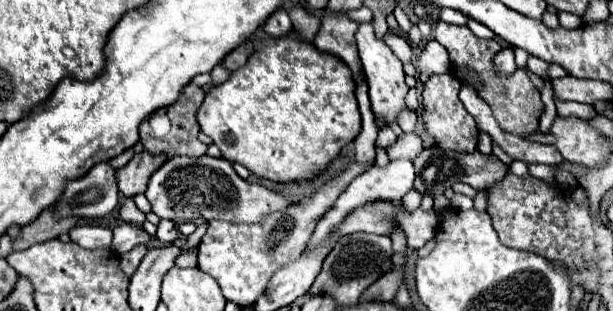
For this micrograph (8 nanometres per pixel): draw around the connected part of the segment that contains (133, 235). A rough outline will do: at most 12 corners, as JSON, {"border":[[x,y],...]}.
{"border":[[113,228],[111,250],[125,254],[135,244],[147,244],[143,228]]}

